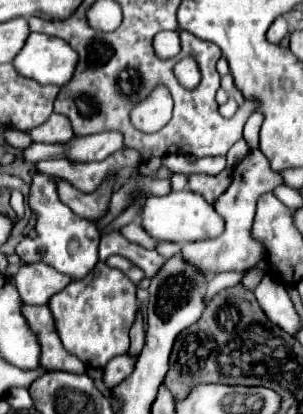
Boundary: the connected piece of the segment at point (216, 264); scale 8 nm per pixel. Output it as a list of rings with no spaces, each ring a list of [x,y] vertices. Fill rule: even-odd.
[[[251,150],[247,154],[247,158],[239,166],[233,168],[229,188],[215,200],[215,210],[223,216],[223,220],[225,220],[225,224],[229,224],[229,228],[215,240],[201,240],[201,242],[185,244],[183,260],[187,264],[193,264],[203,276],[215,276],[221,272],[243,272],[243,270],[255,266],[265,256],[265,248],[257,240],[251,238],[255,202],[261,194],[271,192],[279,184],[283,184],[281,176],[271,170],[269,160],[261,154],[261,150]]]

